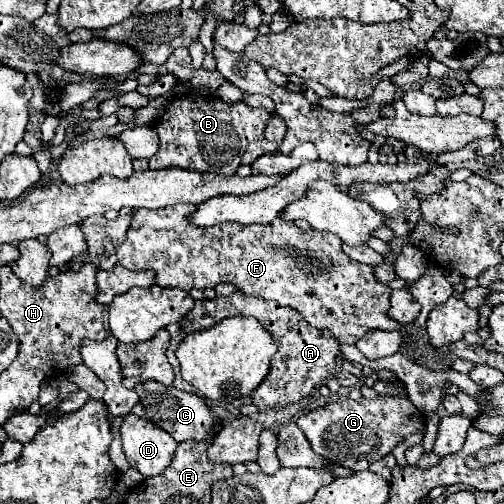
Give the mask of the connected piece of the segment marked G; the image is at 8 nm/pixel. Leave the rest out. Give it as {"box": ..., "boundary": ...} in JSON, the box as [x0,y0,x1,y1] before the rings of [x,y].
{"box":[296,394,424,472],"boundary":[[[382,394],[376,400],[362,398],[360,402],[344,398],[296,418],[296,424],[306,434],[316,454],[354,472],[368,470],[374,460],[390,454],[406,436],[424,430],[424,418],[420,410],[410,402],[406,394]]]}

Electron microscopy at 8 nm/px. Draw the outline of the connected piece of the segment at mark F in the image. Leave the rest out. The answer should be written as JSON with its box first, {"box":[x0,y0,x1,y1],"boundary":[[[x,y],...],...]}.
{"box":[116,204,400,344],"boundary":[[[176,204],[162,210],[134,210],[132,222],[126,234],[126,242],[116,250],[118,264],[132,270],[132,272],[154,272],[154,284],[164,288],[180,288],[180,290],[204,290],[216,288],[218,284],[234,284],[244,294],[258,296],[264,300],[272,300],[280,306],[290,306],[298,310],[304,320],[318,328],[328,330],[340,344],[356,344],[368,330],[400,330],[400,324],[394,324],[388,318],[390,308],[390,288],[374,278],[372,266],[356,262],[342,252],[342,240],[330,232],[316,232],[306,230],[302,232],[296,228],[294,222],[286,222],[280,216],[272,220],[272,224],[254,224],[254,226],[240,226],[240,224],[218,224],[210,228],[196,226],[188,220],[188,214],[194,212],[194,206]]]}

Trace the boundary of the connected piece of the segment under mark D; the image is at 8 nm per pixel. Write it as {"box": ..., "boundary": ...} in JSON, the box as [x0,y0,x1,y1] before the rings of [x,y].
{"box":[120,416,176,478],"boundary":[[[126,416],[120,426],[122,450],[132,468],[136,468],[144,478],[158,476],[172,462],[176,452],[176,440],[158,428],[156,424]]]}

